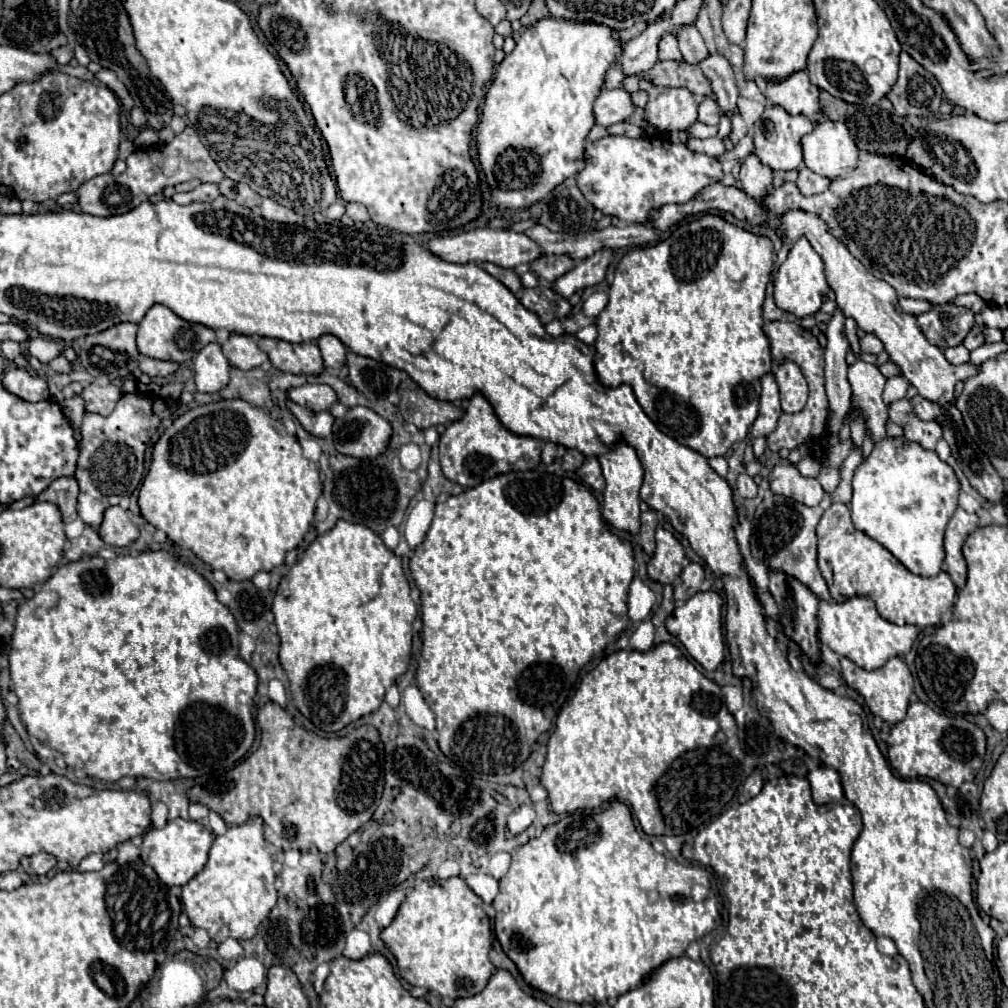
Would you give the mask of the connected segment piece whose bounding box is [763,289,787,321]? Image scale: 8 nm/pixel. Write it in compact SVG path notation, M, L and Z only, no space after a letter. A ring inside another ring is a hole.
M769 289L769 295L765 299L765 305L763 305L763 317L769 319L769 321L781 321L781 319L787 319L787 313L783 313L783 309L779 309L771 297L771 289Z

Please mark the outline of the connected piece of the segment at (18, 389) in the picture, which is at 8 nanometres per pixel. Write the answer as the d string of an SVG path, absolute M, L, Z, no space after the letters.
M19 367L7 369L1 383L9 393L21 397L23 401L49 399L47 383L43 379L39 379L39 377L31 377L25 369L19 369Z

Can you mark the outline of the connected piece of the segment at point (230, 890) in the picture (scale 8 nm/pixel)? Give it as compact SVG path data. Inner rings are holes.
M249 817L241 825L229 825L223 835L215 837L209 861L187 885L183 885L181 903L189 921L195 927L205 929L215 943L223 943L227 937L251 939L257 933L259 923L277 903L273 881L273 857L263 839L263 819Z

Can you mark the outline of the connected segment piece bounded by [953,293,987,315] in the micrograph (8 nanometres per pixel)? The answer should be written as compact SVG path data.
M959 295L959 297L955 297L953 299L953 305L959 305L959 307L967 307L967 309L971 309L975 315L979 315L983 309L985 309L985 301L979 297L979 295Z

